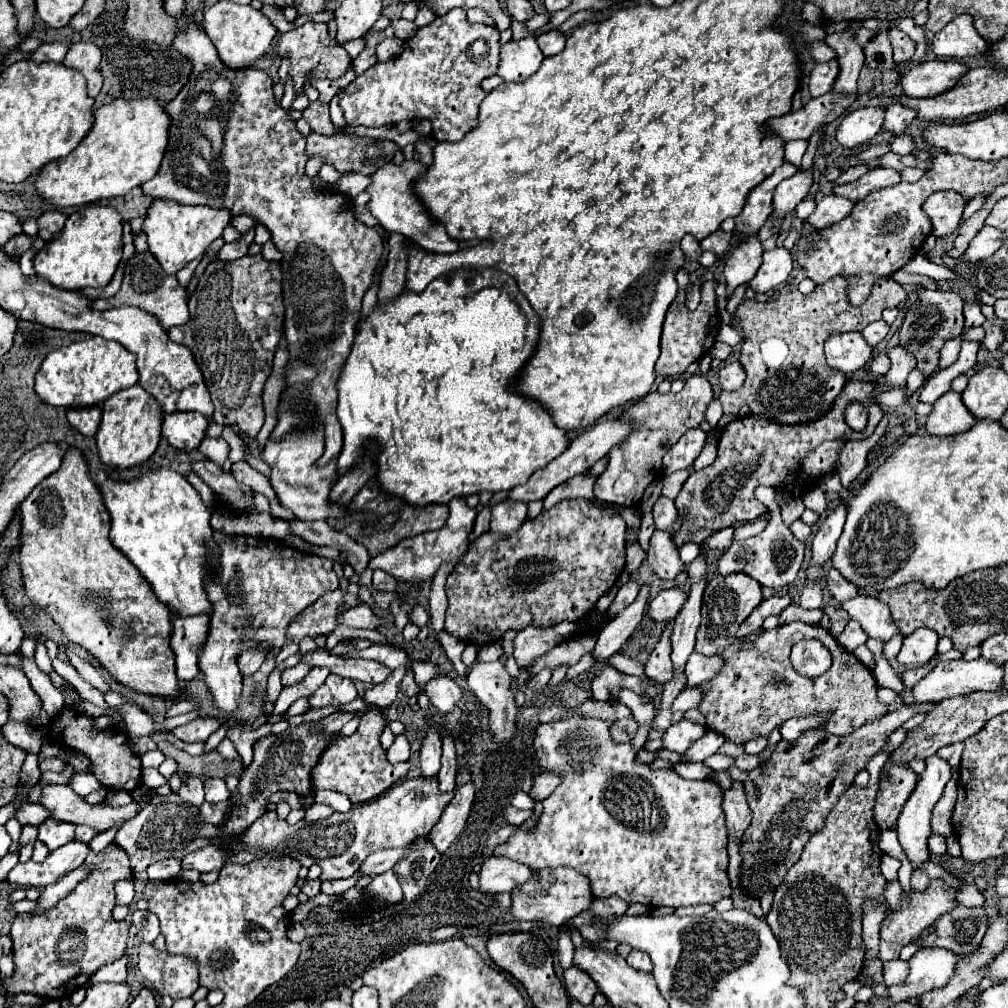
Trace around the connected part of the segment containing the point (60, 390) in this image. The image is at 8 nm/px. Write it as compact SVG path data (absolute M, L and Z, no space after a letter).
M93 336L49 352L35 376L35 392L45 404L65 406L69 424L81 434L95 436L101 422L103 402L137 380L139 374L135 368L135 354L113 340Z

